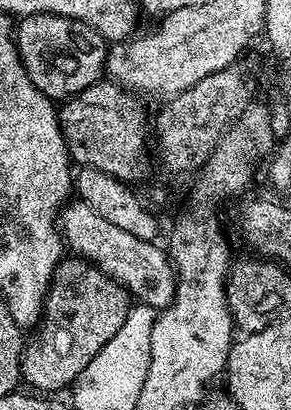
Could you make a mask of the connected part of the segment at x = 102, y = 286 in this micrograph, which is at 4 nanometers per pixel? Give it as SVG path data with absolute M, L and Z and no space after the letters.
M63 257L54 273L54 279L50 282L50 290L46 294L44 313L40 319L40 331L42 330L42 350L25 351L22 359L21 377L30 386L35 386L38 392L62 392L71 384L78 381L78 378L92 364L96 352L120 332L120 324L128 316L132 305L132 295L117 282L115 278L108 277L103 270L97 266L77 257Z

